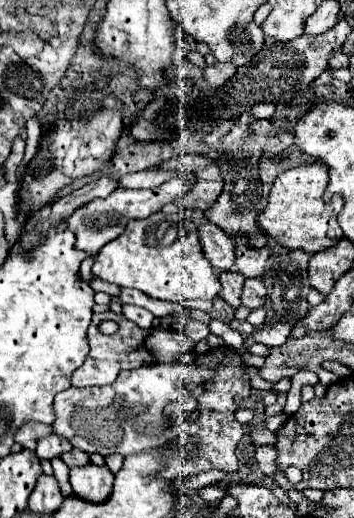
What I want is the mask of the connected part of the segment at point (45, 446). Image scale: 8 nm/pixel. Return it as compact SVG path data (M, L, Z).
M55 432L51 436L45 436L37 442L37 450L35 454L39 458L55 458L55 456L61 456L61 452L67 452L71 450L71 442L67 442L67 438L59 438Z

